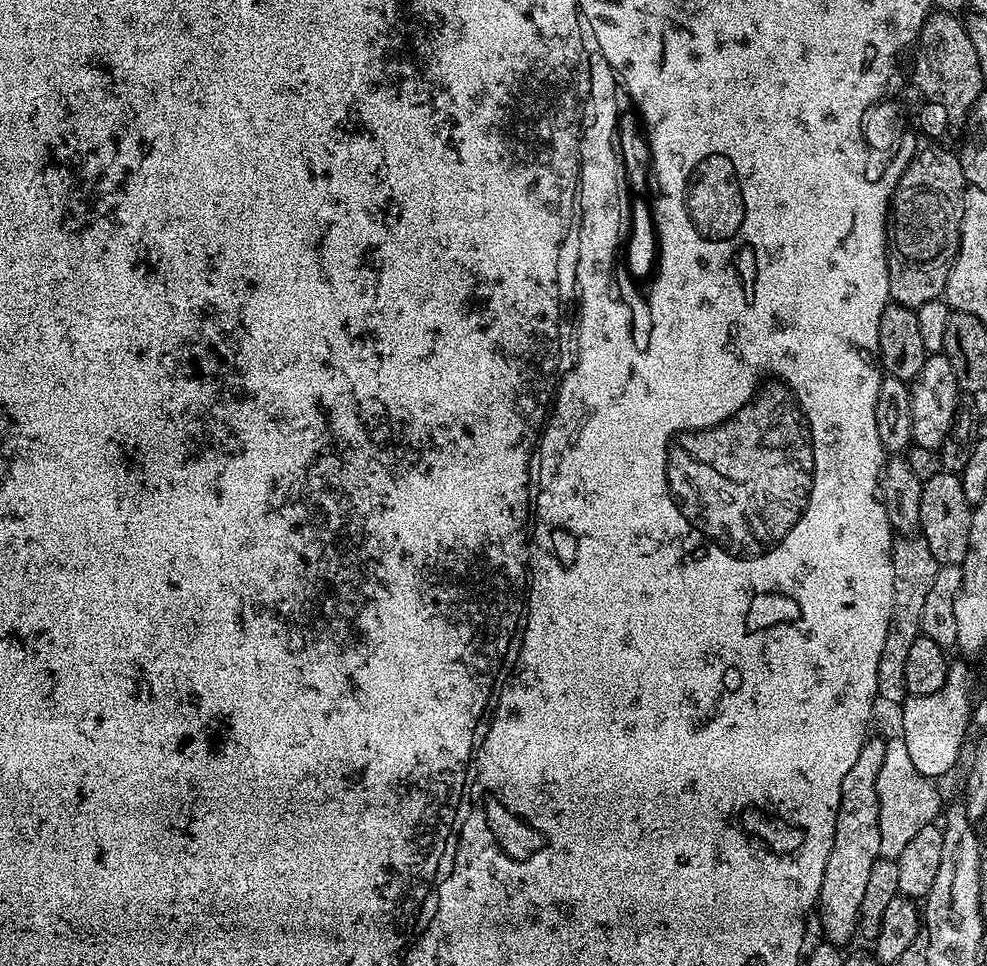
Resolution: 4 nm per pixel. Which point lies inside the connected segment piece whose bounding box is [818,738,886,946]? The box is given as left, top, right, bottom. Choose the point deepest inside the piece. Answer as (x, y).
(857, 841)

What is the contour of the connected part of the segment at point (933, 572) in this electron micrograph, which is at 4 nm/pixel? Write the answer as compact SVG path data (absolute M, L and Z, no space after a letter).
M916 536L897 539L892 546L894 566L894 606L892 621L886 634L886 646L882 646L882 658L878 658L878 686L876 695L881 701L899 706L903 704L906 690L906 658L910 646L922 635L922 605L926 603L926 593L930 590L941 564L930 554L928 543Z

